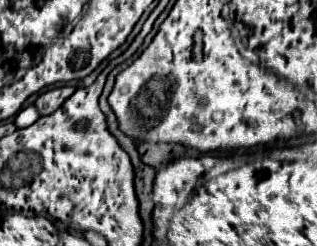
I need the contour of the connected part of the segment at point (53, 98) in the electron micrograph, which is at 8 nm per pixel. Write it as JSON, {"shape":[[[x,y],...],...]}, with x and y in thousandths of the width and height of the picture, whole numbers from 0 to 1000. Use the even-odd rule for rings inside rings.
{"shape":[[[177,354],[151,362],[126,386],[126,476],[170,459],[221,386],[233,378],[233,354]]]}

